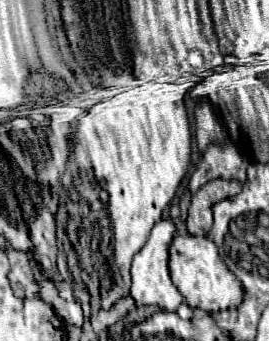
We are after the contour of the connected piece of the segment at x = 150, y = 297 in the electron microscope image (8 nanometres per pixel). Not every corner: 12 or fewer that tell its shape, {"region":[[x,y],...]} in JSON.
{"region":[[171,219],[155,223],[131,265],[135,305],[177,311],[167,269]]}

